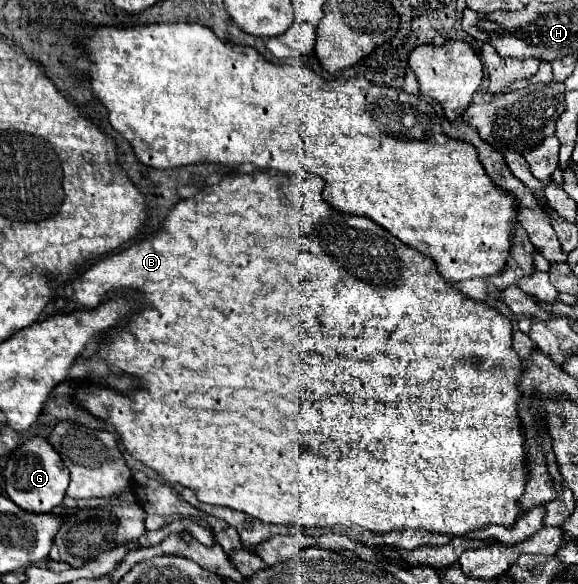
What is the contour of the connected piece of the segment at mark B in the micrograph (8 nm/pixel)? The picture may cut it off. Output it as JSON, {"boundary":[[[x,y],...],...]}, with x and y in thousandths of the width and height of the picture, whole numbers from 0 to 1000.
{"boundary":[[[464,295],[394,301],[356,329],[308,346],[270,404],[156,452],[135,479],[123,483],[128,507],[121,527],[166,527],[166,521],[180,515],[180,502],[227,495],[244,500],[249,517],[228,534],[225,555],[190,565],[187,582],[182,570],[168,599],[145,611],[156,623],[156,640],[183,644],[190,630],[194,637],[232,640],[246,658],[225,678],[145,661],[138,668],[152,664],[156,671],[131,678],[135,692],[156,709],[183,723],[190,719],[221,777],[280,812],[291,825],[332,836],[346,860],[419,873],[457,897],[516,897],[533,904],[619,897],[647,914],[716,904],[779,918],[806,918],[851,897],[886,904],[900,884],[896,856],[917,818],[907,767],[910,747],[896,712],[896,688],[903,682],[900,647],[910,627],[886,596],[886,551],[848,521],[817,514],[782,493],[758,469],[758,455],[744,438],[699,421],[640,373],[578,360],[557,342],[557,322],[561,308],[533,295],[505,301]]]}

